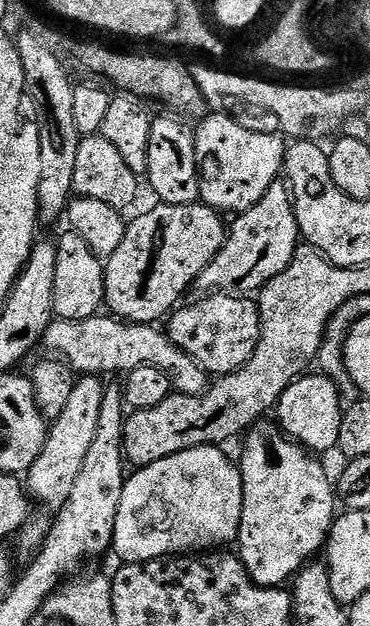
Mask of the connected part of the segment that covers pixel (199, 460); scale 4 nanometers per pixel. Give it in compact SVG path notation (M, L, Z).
M218 445L184 449L172 457L137 468L127 478L116 517L112 548L113 554L118 554L123 564L151 563L153 559L210 553L215 549L229 548L226 546L237 540L244 509L242 473L239 464L235 460L233 463L222 451L225 450Z

